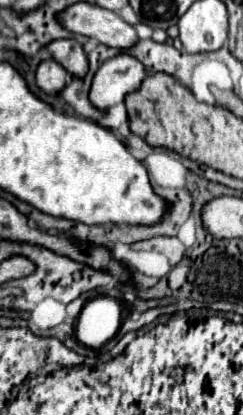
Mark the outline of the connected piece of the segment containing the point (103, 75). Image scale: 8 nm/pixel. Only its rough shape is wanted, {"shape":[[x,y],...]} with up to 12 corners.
{"shape":[[128,53],[104,61],[92,81],[92,105],[110,109],[140,89],[148,73]]}

